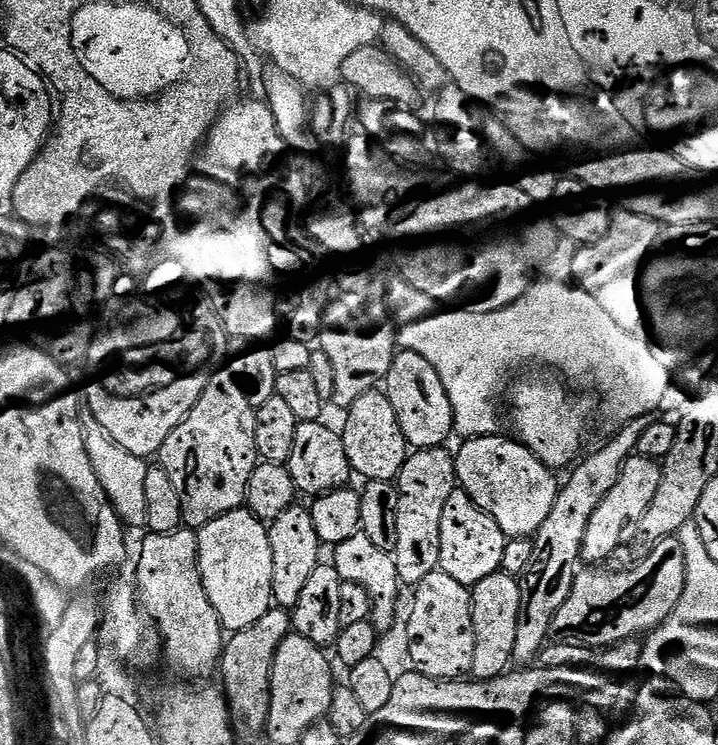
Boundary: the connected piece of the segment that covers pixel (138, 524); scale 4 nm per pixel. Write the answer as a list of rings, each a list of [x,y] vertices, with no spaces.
[[[86,406],[80,409],[80,425],[82,438],[86,442],[86,454],[90,454],[90,466],[94,466],[94,474],[98,474],[98,482],[102,484],[102,490],[110,498],[114,510],[129,529],[143,529],[146,525],[146,474],[149,461],[143,456],[130,454],[130,450],[122,450],[122,446],[118,446],[118,442],[114,442],[114,438],[102,430],[102,422],[98,422],[98,418],[94,418]]]

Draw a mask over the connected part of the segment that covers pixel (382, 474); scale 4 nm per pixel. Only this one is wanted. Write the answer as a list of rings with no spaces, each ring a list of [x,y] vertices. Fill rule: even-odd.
[[[373,390],[362,394],[354,406],[346,409],[345,416],[348,417],[344,420],[342,435],[353,473],[357,477],[364,476],[365,481],[395,481],[409,458],[410,445],[406,434],[402,434],[402,426],[398,426],[398,414],[394,414],[394,406],[390,406],[387,391]]]

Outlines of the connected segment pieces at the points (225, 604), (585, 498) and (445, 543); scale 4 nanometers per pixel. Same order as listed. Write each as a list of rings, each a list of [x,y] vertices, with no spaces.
[[[247,510],[227,512],[211,520],[198,532],[200,577],[218,614],[221,629],[229,633],[254,626],[262,614],[274,607],[272,579],[274,578],[274,554],[270,554],[268,524]]]
[[[651,415],[627,421],[621,427],[624,429],[613,440],[606,441],[597,452],[590,453],[588,457],[585,455],[567,473],[568,481],[559,485],[550,518],[542,522],[532,540],[534,554],[530,558],[530,566],[526,566],[524,575],[519,577],[522,602],[518,606],[518,630],[514,634],[512,655],[517,665],[531,665],[539,657],[540,649],[549,639],[554,614],[562,606],[562,602],[566,602],[572,589],[578,565],[581,563],[582,538],[586,538],[586,526],[590,526],[590,517],[594,510],[598,510],[598,502],[602,502],[602,498],[610,494],[614,482],[618,482],[619,468],[633,456],[638,438],[642,438],[646,426],[653,422]]]
[[[457,487],[446,498],[446,506],[442,506],[442,550],[440,551],[439,571],[450,574],[454,582],[462,582],[468,589],[472,589],[482,578],[490,578],[490,574],[502,569],[502,554],[506,550],[509,537],[504,535],[502,526],[490,518],[466,494],[464,489]]]

